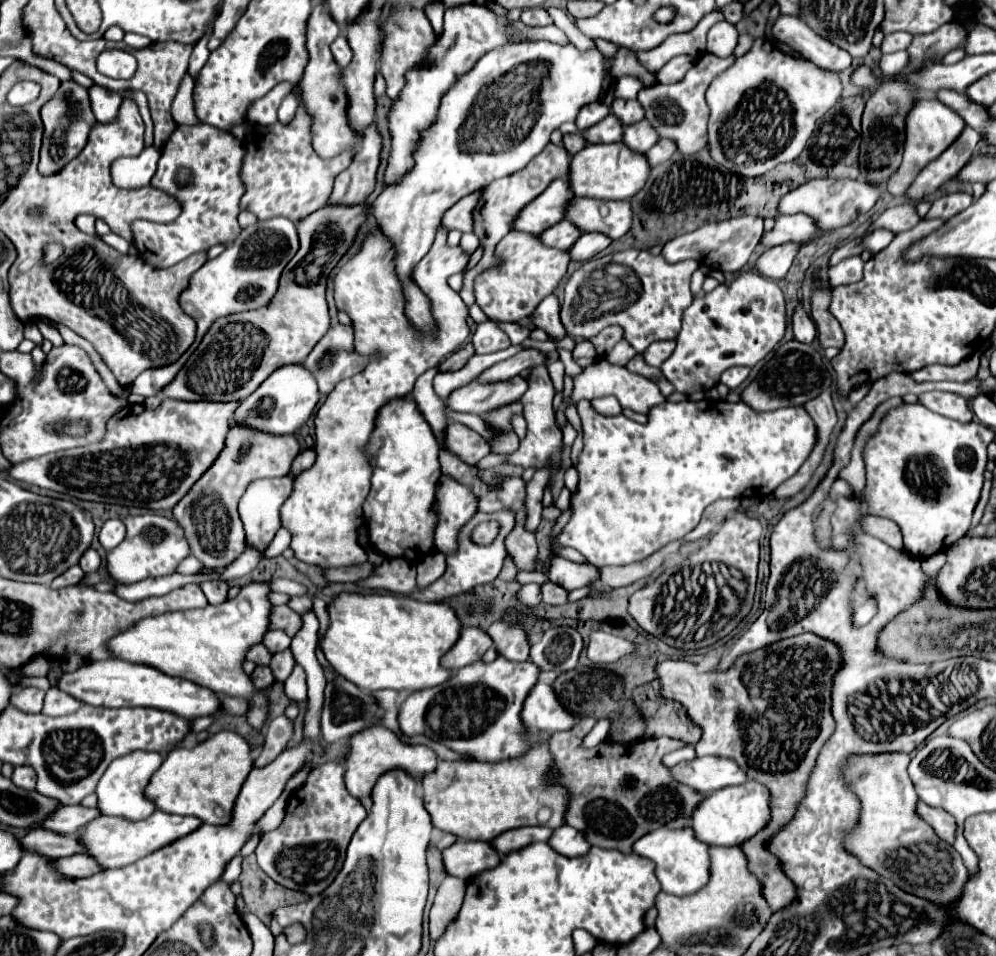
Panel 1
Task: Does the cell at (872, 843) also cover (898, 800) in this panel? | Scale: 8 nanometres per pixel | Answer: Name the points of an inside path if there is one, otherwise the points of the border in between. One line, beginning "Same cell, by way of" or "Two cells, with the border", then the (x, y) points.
Same cell, by way of (878, 820)

